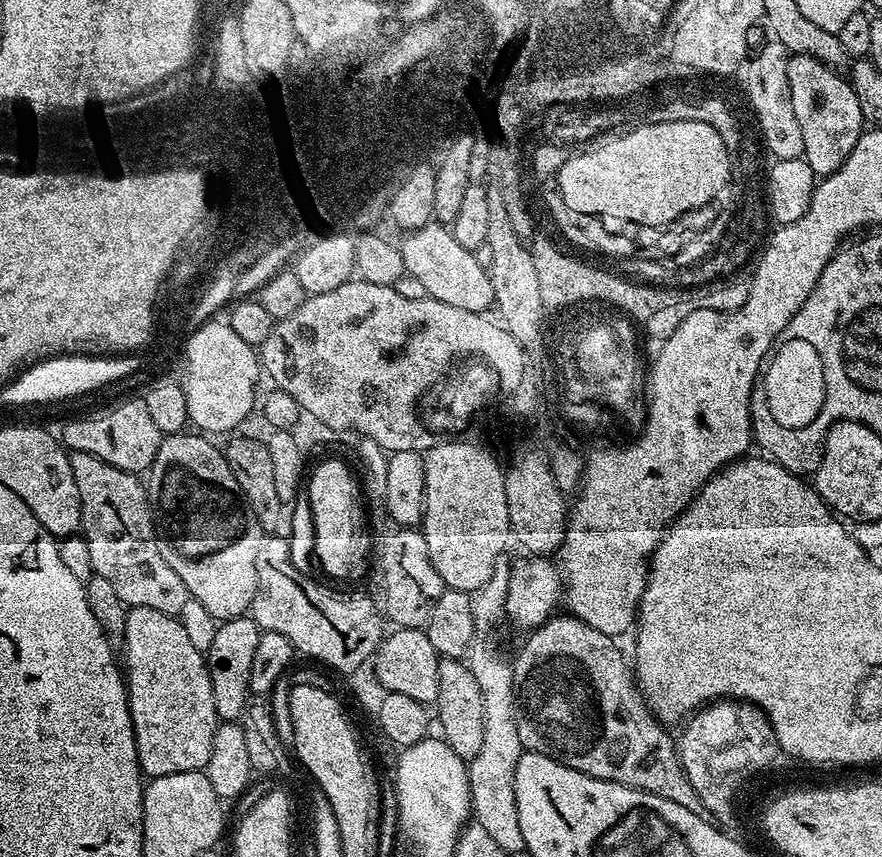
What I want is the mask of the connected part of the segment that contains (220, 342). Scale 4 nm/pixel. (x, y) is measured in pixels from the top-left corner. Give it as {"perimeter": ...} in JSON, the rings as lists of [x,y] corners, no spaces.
{"perimeter":[[[209,320],[191,332],[186,338],[180,354],[180,369],[177,372],[184,380],[178,384],[186,398],[189,423],[201,433],[215,436],[220,432],[231,433],[252,410],[256,396],[256,384],[262,376],[262,365],[255,347],[248,344],[234,332],[227,321]]]}

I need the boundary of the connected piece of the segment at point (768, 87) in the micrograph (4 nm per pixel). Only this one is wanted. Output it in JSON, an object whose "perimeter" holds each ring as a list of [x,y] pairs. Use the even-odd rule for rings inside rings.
{"perimeter":[[[775,38],[760,48],[760,53],[749,55],[738,69],[740,88],[748,95],[751,115],[764,127],[765,136],[772,151],[779,153],[779,160],[798,160],[803,157],[802,129],[794,115],[794,102],[790,102],[790,82],[786,78],[786,66],[790,53]]]}

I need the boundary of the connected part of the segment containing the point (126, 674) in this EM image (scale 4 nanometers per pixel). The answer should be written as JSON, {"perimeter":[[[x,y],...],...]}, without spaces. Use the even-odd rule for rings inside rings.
{"perimeter":[[[150,606],[129,607],[126,616],[125,638],[122,647],[122,675],[124,683],[128,689],[128,709],[132,719],[132,729],[136,739],[136,749],[138,750],[138,762],[140,771],[145,777],[165,776],[166,774],[182,774],[183,772],[198,772],[207,769],[210,762],[210,745],[214,742],[214,730],[218,723],[218,717],[214,710],[214,686],[210,678],[208,661],[205,653],[199,652],[190,643],[190,637],[186,630],[182,630],[179,619],[170,614],[161,614],[158,610],[150,610]]]}

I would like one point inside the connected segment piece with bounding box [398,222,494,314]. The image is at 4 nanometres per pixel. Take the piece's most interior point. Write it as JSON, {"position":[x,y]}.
{"position":[450,273]}

